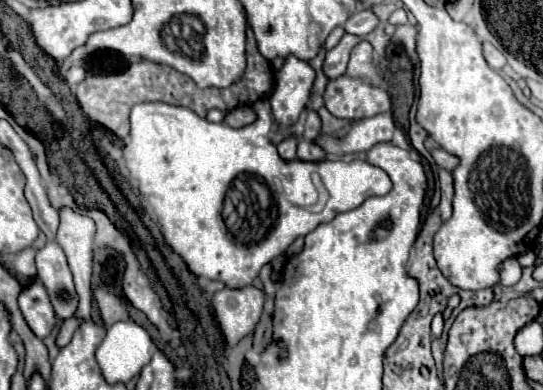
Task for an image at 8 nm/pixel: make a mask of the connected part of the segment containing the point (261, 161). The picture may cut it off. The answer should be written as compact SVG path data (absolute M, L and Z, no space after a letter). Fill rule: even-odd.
M259 99L257 103L253 103L253 109L257 113L257 121L251 123L251 125L245 125L241 129L235 129L235 127L221 125L221 123L209 123L203 117L199 117L197 113L189 111L187 107L175 107L175 105L167 105L167 103L139 103L131 109L131 135L129 135L129 143L123 147L123 161L125 161L127 173L129 173L131 179L135 179L139 183L139 193L141 193L143 205L145 205L147 211L155 213L157 223L161 227L161 233L163 233L167 245L177 255L183 257L183 261L187 263L187 267L193 275L205 277L209 281L223 281L225 287L229 287L229 289L241 289L241 287L251 285L253 279L259 275L263 265L267 265L267 263L271 263L271 259L277 259L279 255L283 255L287 251L287 247L297 237L305 237L319 223L327 223L337 213L351 211L351 209L359 207L369 195L385 195L385 193L391 191L389 175L385 175L385 171L381 171L379 167L373 167L373 165L365 163L363 159L355 159L351 163L329 161L329 159L325 159L321 163L301 163L299 159L295 159L293 163L281 161L281 157L277 155L277 147L269 141L269 133L274 126L269 99Z

